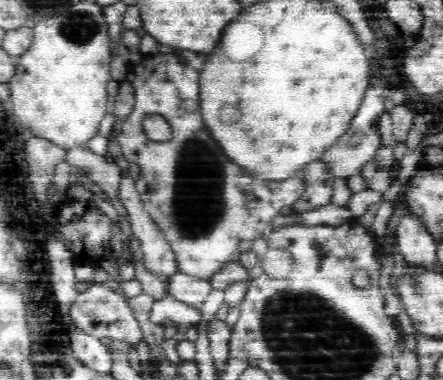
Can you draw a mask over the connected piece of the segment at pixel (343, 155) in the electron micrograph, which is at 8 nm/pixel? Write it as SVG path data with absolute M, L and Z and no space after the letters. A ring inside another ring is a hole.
M383 84L367 87L360 100L360 105L352 118L348 131L322 156L321 161L326 165L327 172L336 177L350 177L361 174L363 165L374 157L381 144L382 137L379 134L379 124L382 114L385 112L384 99L388 88Z

